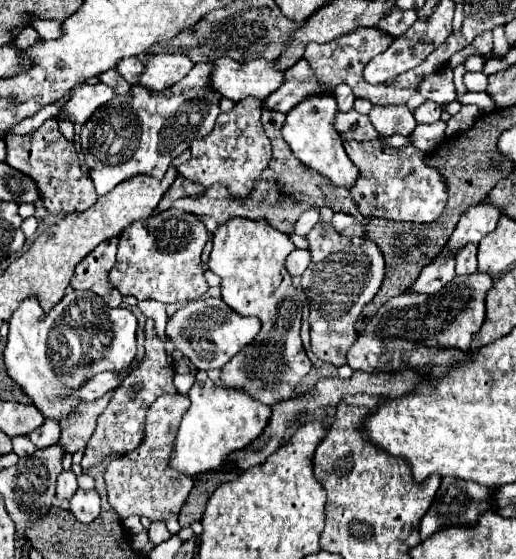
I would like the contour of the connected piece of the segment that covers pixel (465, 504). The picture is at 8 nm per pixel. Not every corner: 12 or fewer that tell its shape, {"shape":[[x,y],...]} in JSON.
{"shape":[[444,477],[420,537],[472,525],[492,507],[492,487]]}

